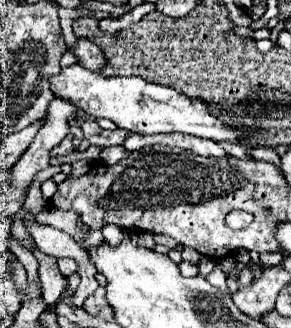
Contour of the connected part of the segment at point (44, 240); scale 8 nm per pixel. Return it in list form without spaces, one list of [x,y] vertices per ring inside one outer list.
[[[34,216],[26,218],[26,228],[32,234],[38,250],[42,250],[44,254],[50,254],[54,258],[72,258],[78,264],[78,274],[80,274],[80,286],[72,296],[72,306],[82,308],[84,300],[98,288],[98,282],[94,280],[96,274],[96,266],[90,262],[88,252],[76,244],[68,234],[54,230],[52,226],[44,226],[44,224],[36,224],[32,222]]]

